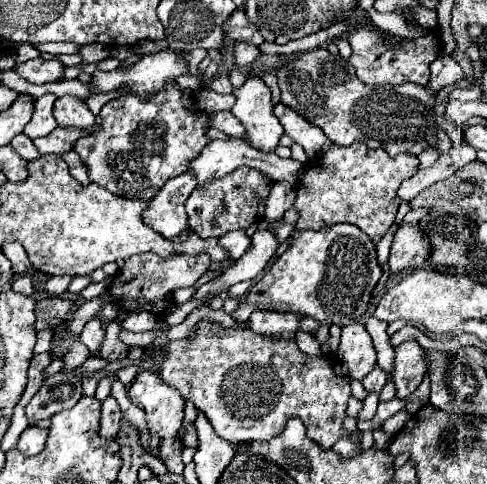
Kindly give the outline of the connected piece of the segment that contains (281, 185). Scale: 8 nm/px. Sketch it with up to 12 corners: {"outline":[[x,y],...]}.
{"outline":[[275,182],[267,198],[265,222],[279,220],[295,202],[295,188]]}

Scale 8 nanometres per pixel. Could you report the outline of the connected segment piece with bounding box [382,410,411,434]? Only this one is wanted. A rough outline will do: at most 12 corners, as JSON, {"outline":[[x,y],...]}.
{"outline":[[401,410],[388,418],[382,428],[389,434],[396,434],[403,428],[411,415]]}

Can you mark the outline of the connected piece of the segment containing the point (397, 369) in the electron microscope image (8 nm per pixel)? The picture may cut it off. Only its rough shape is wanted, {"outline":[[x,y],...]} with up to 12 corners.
{"outline":[[415,340],[395,348],[391,380],[409,396],[427,370]]}

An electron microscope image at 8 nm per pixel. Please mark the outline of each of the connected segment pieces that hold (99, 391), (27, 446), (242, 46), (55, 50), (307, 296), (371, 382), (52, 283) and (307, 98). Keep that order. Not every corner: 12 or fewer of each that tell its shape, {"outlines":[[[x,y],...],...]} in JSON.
{"outlines":[[[113,372],[101,379],[97,385],[95,397],[103,402],[111,392]],[[29,426],[17,448],[33,456],[45,448],[47,430]],[[239,42],[235,54],[239,54],[237,68],[255,60],[257,46]],[[35,44],[39,52],[73,54],[79,50],[75,44]],[[353,224],[293,230],[253,310],[351,324],[381,278]],[[375,368],[361,380],[365,390],[381,390],[387,374]],[[51,276],[45,290],[61,296],[71,284],[71,276]],[[327,48],[276,71],[333,144],[437,148],[427,86],[369,88]]]}

